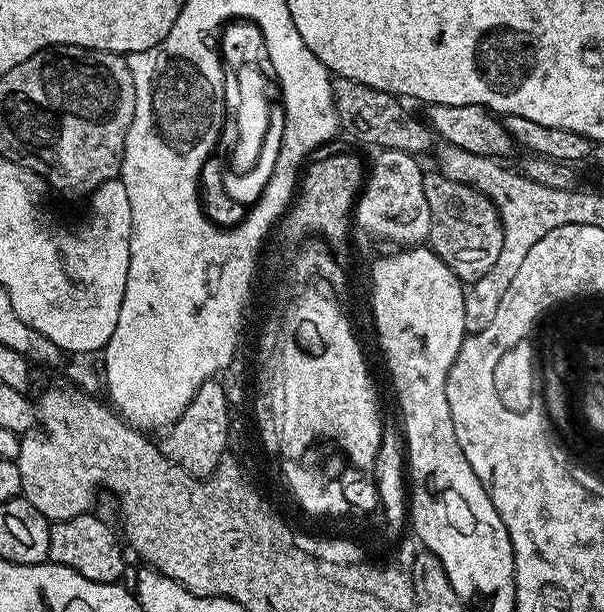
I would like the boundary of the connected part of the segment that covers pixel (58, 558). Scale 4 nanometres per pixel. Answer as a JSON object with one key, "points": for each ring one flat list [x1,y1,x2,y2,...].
{"points":[[89,511,82,515,74,515,74,519,51,522,48,561,54,565,70,567,72,574,82,575,82,579,115,585,124,573,125,546,118,533,116,538,115,531,102,518,95,517,94,514,95,512]]}

